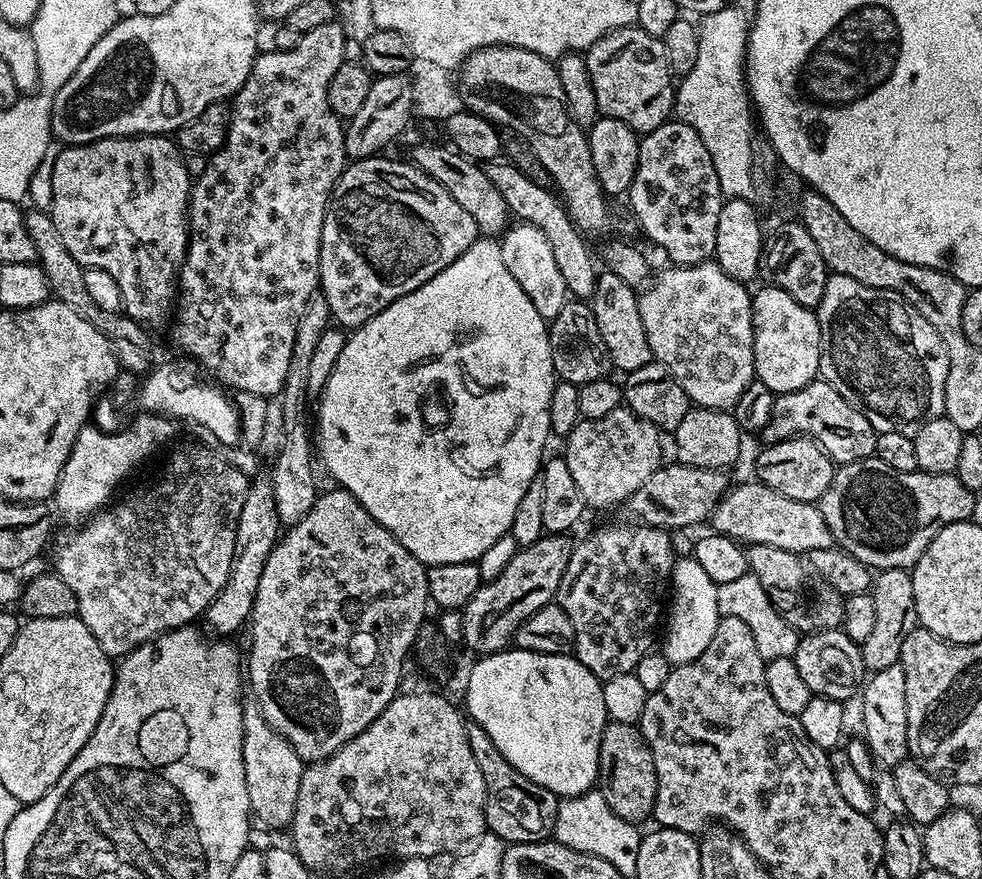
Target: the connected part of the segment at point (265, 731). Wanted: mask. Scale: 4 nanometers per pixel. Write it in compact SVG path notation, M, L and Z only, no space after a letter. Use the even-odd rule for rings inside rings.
M255 703L244 705L242 718L242 762L246 766L246 794L250 798L251 815L256 816L268 828L287 829L294 818L294 806L298 802L298 782L302 782L305 761L298 758L294 746L282 738L266 722Z

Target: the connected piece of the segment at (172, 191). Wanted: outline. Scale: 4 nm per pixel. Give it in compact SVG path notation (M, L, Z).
M167 135L158 136L111 136L105 140L95 140L89 144L70 144L59 149L56 161L52 164L52 208L50 215L54 222L54 230L58 230L58 238L62 238L62 246L86 270L97 268L106 270L118 282L120 291L120 308L125 316L132 320L137 320L149 329L157 330L164 323L169 323L174 312L174 301L178 296L178 273L181 264L184 263L184 255L188 253L188 241L190 239L190 229L188 226L188 197L192 194L193 177L188 177L188 168L184 165L185 157L179 148L176 147L175 139Z

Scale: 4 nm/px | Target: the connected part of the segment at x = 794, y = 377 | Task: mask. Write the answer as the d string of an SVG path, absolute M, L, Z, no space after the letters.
M773 284L763 287L752 297L756 379L777 394L802 390L820 371L820 323L813 309L790 298L786 290Z

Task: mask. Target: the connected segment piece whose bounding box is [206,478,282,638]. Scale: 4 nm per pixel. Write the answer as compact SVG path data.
M256 478L249 483L248 493L246 494L246 502L242 506L242 514L238 516L238 530L234 538L234 558L230 562L230 574L226 574L226 586L222 586L222 590L216 595L216 599L206 610L206 621L213 628L213 633L219 634L221 637L231 637L231 632L236 632L240 627L249 623L252 615L252 607L254 606L254 598L258 594L258 582L262 582L262 569L266 567L266 558L270 558L270 554L274 550L276 541L282 535L282 525L278 518L278 510L274 506L274 490L272 489L271 479Z

